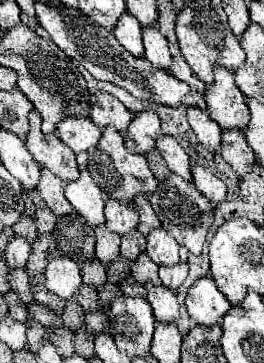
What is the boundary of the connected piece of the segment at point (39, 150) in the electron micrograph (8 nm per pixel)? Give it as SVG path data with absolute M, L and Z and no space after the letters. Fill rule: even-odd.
M36 109L30 111L28 121L30 121L30 131L26 135L26 147L32 153L32 157L38 161L38 165L50 169L64 183L70 179L76 181L78 165L72 149L66 147L56 133L40 131L40 113Z

